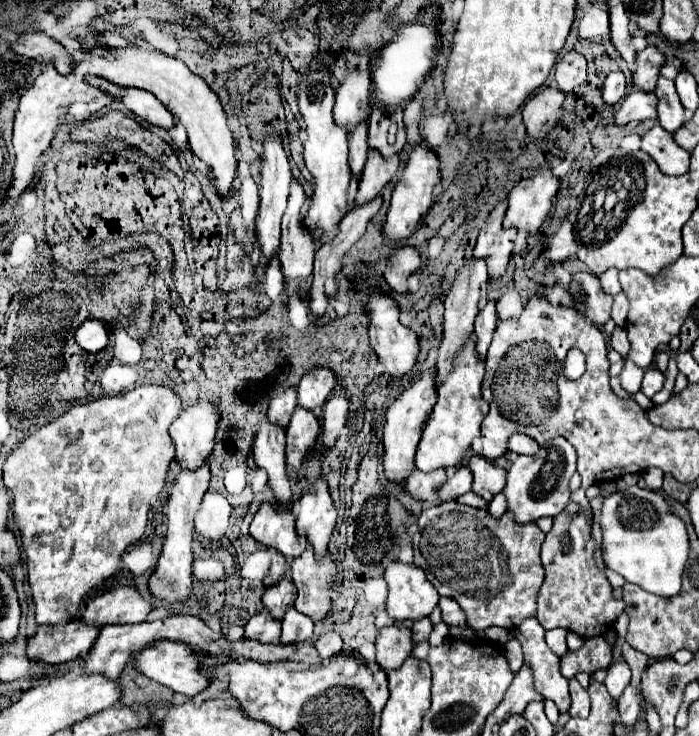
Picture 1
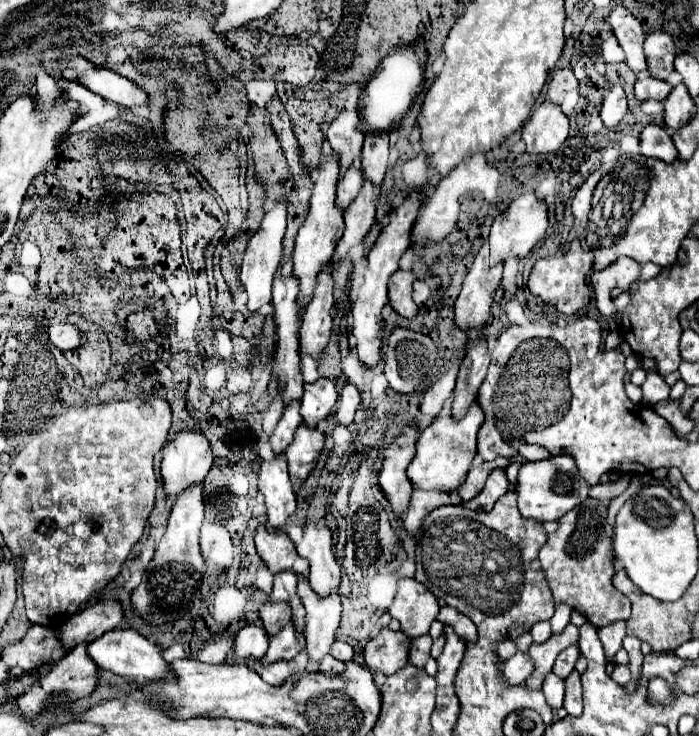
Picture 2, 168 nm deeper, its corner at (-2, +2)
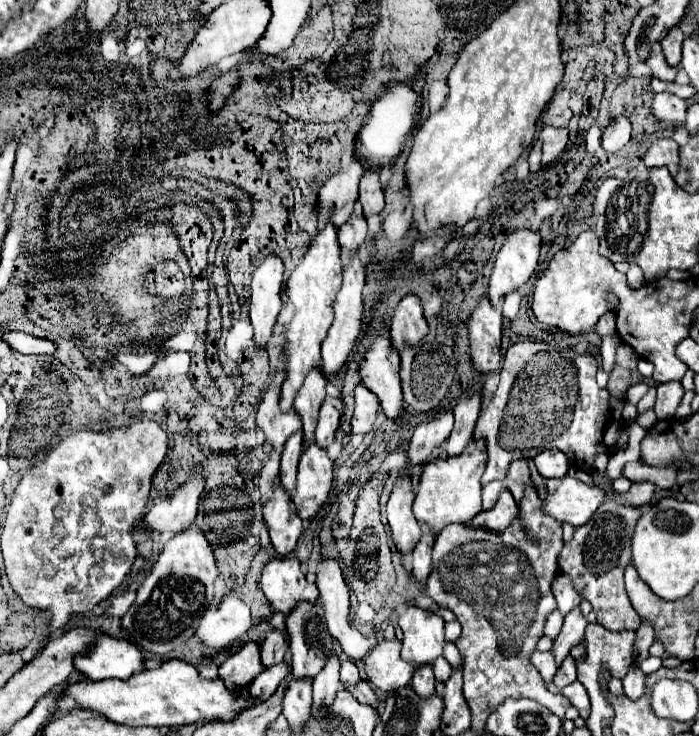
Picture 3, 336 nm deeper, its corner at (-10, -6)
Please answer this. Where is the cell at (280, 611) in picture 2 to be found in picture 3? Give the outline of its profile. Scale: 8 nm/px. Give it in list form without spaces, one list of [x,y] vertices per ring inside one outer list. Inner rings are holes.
[[[283,627],[271,629],[267,639],[261,643],[261,661],[265,667],[271,667],[275,663],[281,663],[287,657],[289,651],[289,639]]]

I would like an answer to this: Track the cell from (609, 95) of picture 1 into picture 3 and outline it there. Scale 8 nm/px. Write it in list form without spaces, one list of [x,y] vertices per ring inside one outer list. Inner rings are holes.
[[[623,115],[613,119],[603,131],[603,149],[609,153],[619,151],[631,139],[631,121]]]

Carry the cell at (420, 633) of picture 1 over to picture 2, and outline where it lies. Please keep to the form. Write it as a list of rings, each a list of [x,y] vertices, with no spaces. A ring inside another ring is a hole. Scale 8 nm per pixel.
[[[423,635],[423,639],[413,639],[411,651],[409,651],[409,663],[423,669],[427,659],[429,659],[429,649],[431,649],[431,637]]]

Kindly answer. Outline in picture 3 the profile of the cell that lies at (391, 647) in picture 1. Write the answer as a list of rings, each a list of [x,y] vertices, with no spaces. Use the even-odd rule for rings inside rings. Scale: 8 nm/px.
[[[381,641],[363,659],[367,679],[381,691],[395,691],[411,681],[415,671],[413,663],[401,659],[401,641]]]

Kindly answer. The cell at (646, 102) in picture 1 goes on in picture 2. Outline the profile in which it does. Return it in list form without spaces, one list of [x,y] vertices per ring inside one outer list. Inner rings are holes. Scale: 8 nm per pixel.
[[[639,77],[635,81],[635,95],[639,101],[647,101],[647,99],[663,101],[671,93],[671,89],[673,87],[667,81],[655,77]]]

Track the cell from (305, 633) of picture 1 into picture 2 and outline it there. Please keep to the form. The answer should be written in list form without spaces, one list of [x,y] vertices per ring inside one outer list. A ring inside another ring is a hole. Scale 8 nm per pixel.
[[[289,623],[287,627],[283,627],[283,631],[279,635],[275,635],[275,639],[269,641],[269,649],[267,649],[265,657],[261,659],[261,663],[271,665],[275,661],[289,661],[301,649],[305,649],[305,639],[303,639],[303,635],[299,635],[295,631],[293,623]]]

